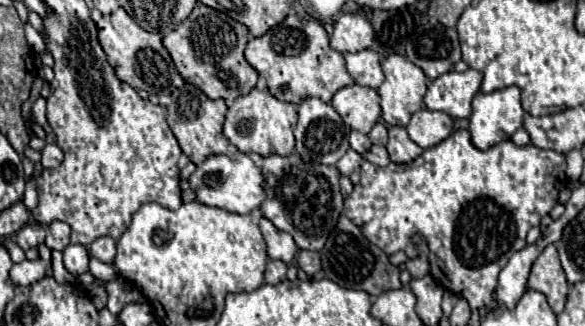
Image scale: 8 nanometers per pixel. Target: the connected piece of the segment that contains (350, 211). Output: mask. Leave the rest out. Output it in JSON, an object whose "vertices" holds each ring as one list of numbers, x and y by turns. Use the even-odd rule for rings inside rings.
{"vertices":[[459,129,455,133,451,133,447,139,443,139,439,145,435,147,429,147,423,151,423,155,419,159,415,159,411,165,395,165,395,163,389,163,387,167,377,167,369,161,363,161,361,165,361,181,355,185,353,193,345,199,345,215,363,231,363,235,373,243,377,245,379,249,383,249,387,255,393,255,395,251,405,251,405,255,409,259,415,259,417,257,417,251,415,251,415,245,411,243,411,235,413,233,421,233,425,239,427,239,427,245,429,245,429,265,431,265,431,275,433,279,447,291,463,297,471,309,481,309,481,307,487,307,491,301,493,301,493,293,495,293,495,287,497,287,497,275,499,271,507,265,507,261,511,259,511,255,519,249,525,247,525,237,527,237,527,231,531,229,531,223,529,221,535,221,539,223,543,215,547,215,553,205,557,203,557,197,559,197,559,191,563,189,563,183,567,185,567,175,565,175,565,157,561,153,555,153,555,151,549,151,549,149,539,149,535,145,527,145,527,147,517,147,513,141,501,141,497,145,493,145,491,149,487,151,481,151,477,149,471,139,469,139,469,131,467,129]]}

